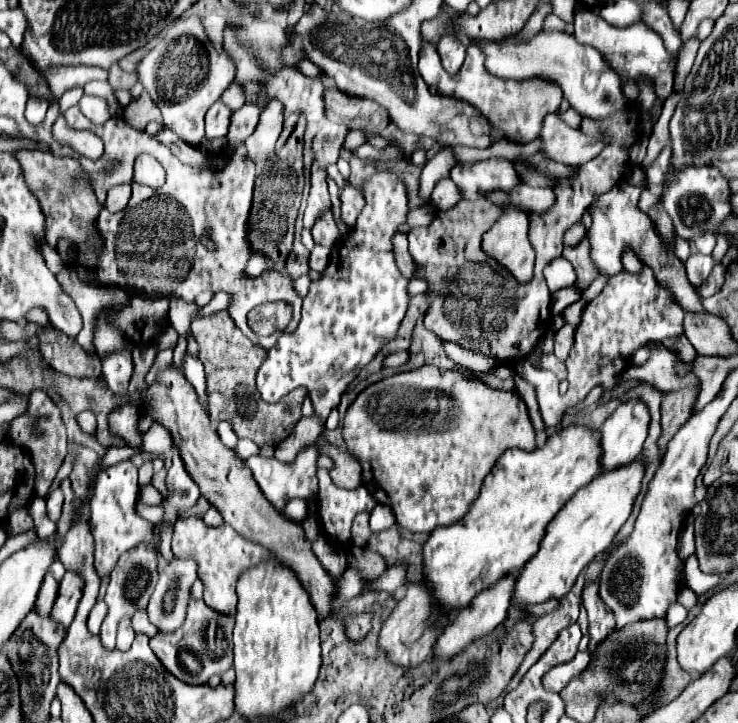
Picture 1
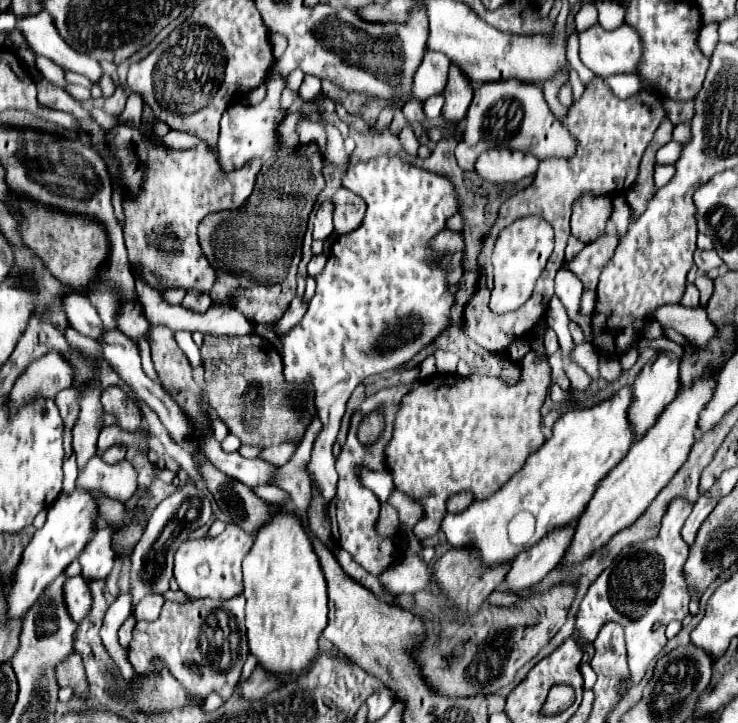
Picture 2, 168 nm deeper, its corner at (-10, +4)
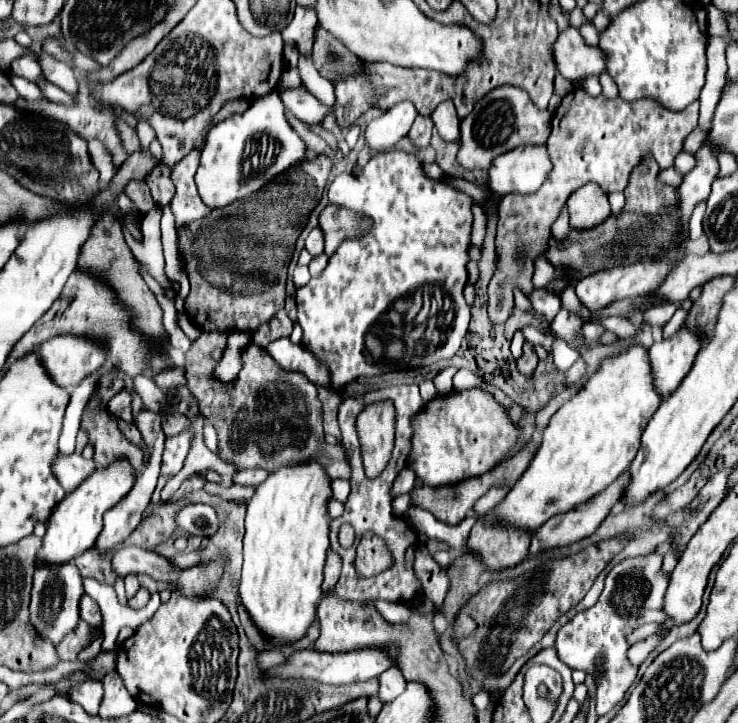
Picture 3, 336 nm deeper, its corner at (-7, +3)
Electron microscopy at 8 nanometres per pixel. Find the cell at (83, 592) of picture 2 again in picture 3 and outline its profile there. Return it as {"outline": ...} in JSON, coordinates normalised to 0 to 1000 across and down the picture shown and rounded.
{"outline":[[[118,822],[110,830],[110,855],[121,863],[121,866],[137,866],[140,855],[137,855],[137,844],[129,835],[129,830],[123,830]]]}

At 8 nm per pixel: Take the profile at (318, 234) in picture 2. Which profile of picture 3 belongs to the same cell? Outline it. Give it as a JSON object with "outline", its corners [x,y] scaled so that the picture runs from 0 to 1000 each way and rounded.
{"outline":[[[427,315],[427,318],[419,321],[419,326],[413,332],[413,346],[419,346],[419,351],[424,357],[435,354],[435,349],[438,349],[438,324],[435,324],[432,315]]]}

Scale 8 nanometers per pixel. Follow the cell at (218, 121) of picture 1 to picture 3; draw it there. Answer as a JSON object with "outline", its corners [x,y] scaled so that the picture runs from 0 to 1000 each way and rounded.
{"outline":[[[375,127],[348,136],[329,158],[297,169],[272,205],[272,221],[264,241],[272,277],[286,288],[305,288],[348,266],[389,232],[413,221],[413,196],[392,174]]]}

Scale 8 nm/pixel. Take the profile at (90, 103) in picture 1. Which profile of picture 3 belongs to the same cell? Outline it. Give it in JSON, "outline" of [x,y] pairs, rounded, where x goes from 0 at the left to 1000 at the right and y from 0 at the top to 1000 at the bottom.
{"outline":[[[42,75],[26,77],[26,80],[15,89],[15,97],[18,97],[23,105],[31,105],[31,108],[37,108],[37,111],[56,108],[56,94],[53,94],[50,83],[47,83]]]}

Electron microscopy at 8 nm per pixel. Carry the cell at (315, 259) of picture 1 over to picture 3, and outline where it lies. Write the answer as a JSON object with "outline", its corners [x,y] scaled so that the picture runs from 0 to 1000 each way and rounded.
{"outline":[[[402,368],[400,373],[397,373],[397,393],[400,393],[400,398],[408,398],[408,396],[413,396],[416,390],[419,390],[419,373],[416,373],[416,368]]]}

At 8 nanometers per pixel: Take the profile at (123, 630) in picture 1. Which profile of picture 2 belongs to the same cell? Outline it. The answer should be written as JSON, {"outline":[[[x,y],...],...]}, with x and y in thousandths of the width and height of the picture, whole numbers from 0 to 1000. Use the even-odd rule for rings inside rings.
{"outline":[[[331,823],[309,831],[263,828],[257,834],[225,831],[211,859],[187,859],[182,867],[182,884],[173,895],[173,911],[184,931],[203,928],[203,911],[217,909],[228,920],[230,931],[257,956],[260,964],[279,967],[287,956],[295,956],[304,970],[317,959],[325,942],[328,920],[336,909],[333,867],[331,867]],[[304,837],[304,862],[298,862],[293,845]]]}

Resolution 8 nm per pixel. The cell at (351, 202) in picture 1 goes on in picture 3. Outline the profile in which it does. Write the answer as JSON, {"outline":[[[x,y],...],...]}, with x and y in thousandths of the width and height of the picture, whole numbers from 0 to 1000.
{"outline":[[[446,282],[435,296],[432,296],[432,315],[440,326],[440,351],[451,354],[457,340],[470,329],[481,326],[486,321],[495,321],[500,315],[503,304],[492,302],[486,296],[478,296],[467,288]]]}

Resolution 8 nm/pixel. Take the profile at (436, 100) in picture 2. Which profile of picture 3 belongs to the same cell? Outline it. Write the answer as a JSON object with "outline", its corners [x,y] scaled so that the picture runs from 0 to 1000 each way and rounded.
{"outline":[[[541,141],[538,147],[522,152],[514,163],[505,163],[495,177],[495,202],[519,210],[535,202],[535,191],[554,185],[565,152],[557,141]]]}

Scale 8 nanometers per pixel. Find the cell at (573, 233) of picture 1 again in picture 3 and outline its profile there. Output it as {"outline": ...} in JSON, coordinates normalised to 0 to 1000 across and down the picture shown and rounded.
{"outline":[[[804,252],[779,263],[771,271],[768,285],[774,296],[774,315],[779,318],[804,315],[828,296],[820,263],[814,263],[812,254],[804,254]]]}

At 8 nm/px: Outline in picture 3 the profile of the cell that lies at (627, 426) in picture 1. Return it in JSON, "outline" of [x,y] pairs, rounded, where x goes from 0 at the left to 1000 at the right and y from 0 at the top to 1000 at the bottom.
{"outline":[[[928,451],[920,459],[915,459],[909,467],[898,473],[888,473],[879,481],[888,537],[898,550],[904,550],[931,520],[953,473],[955,473],[955,462],[939,459]]]}

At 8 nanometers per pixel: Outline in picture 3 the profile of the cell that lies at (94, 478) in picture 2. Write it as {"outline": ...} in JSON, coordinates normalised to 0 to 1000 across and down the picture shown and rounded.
{"outline":[[[77,628],[77,636],[72,636],[72,658],[77,658],[77,667],[88,675],[91,683],[99,680],[126,650],[126,636],[115,636],[110,628]]]}

